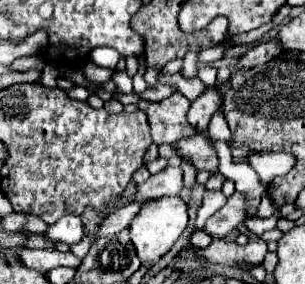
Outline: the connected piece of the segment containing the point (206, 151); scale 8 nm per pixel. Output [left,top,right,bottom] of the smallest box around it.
[175,135,219,171]

